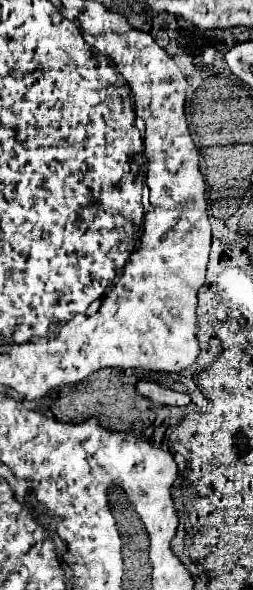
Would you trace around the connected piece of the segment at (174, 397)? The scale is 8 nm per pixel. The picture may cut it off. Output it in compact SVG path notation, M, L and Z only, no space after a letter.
M140 380L136 384L136 392L140 396L150 398L154 404L168 404L168 406L186 406L186 404L190 404L190 396L188 394L180 394L180 392L168 390L164 386L160 386L160 384L146 382L146 380Z

